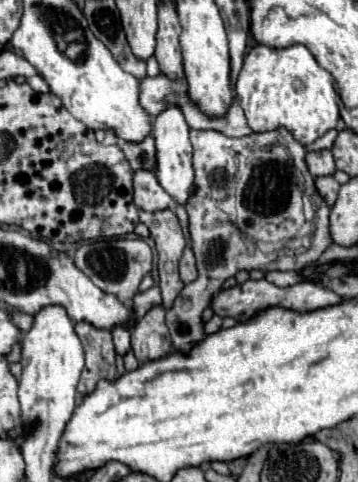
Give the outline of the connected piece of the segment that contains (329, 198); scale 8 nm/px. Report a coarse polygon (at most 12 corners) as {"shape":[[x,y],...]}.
{"shape":[[332,175],[316,177],[316,189],[332,207],[340,183]]}

